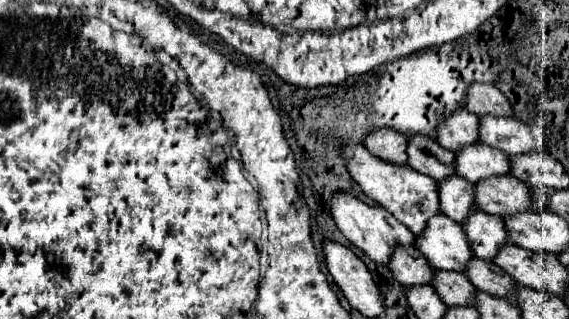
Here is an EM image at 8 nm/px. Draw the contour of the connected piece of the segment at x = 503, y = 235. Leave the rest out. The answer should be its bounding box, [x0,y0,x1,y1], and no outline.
[464,210,508,262]

